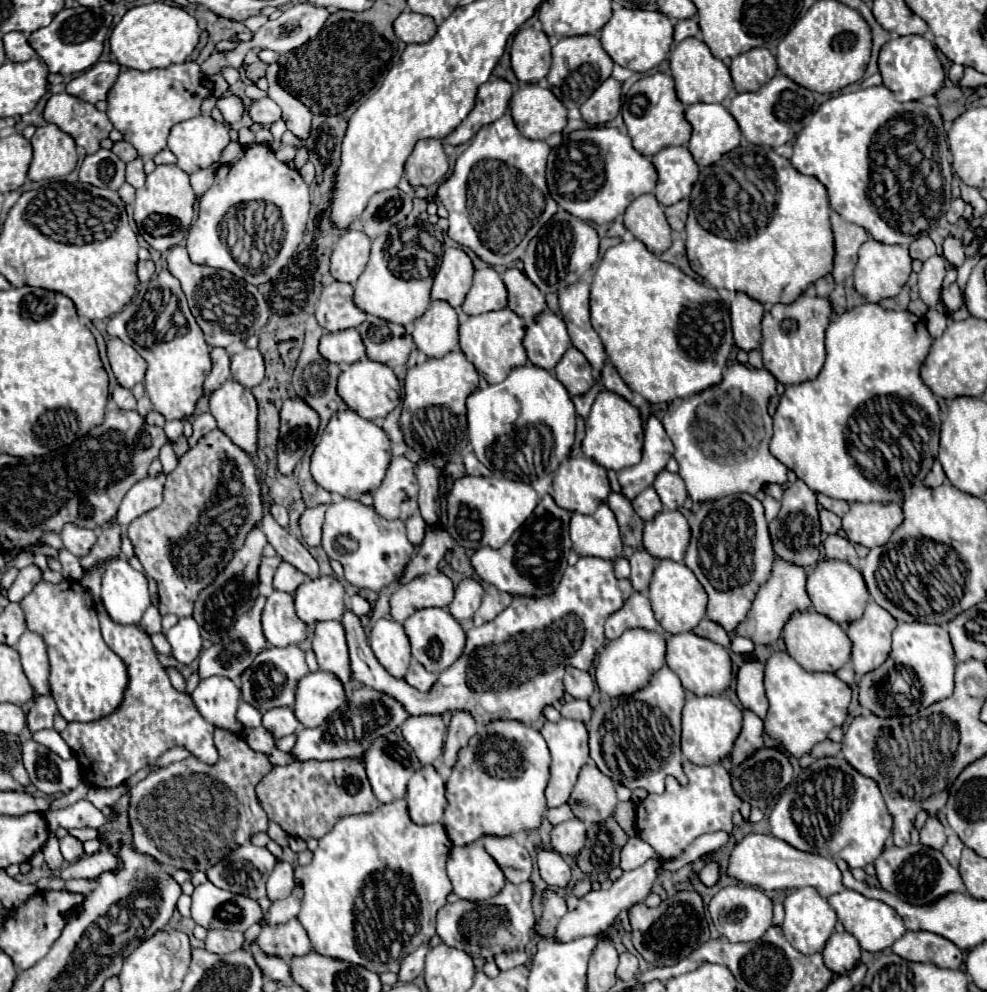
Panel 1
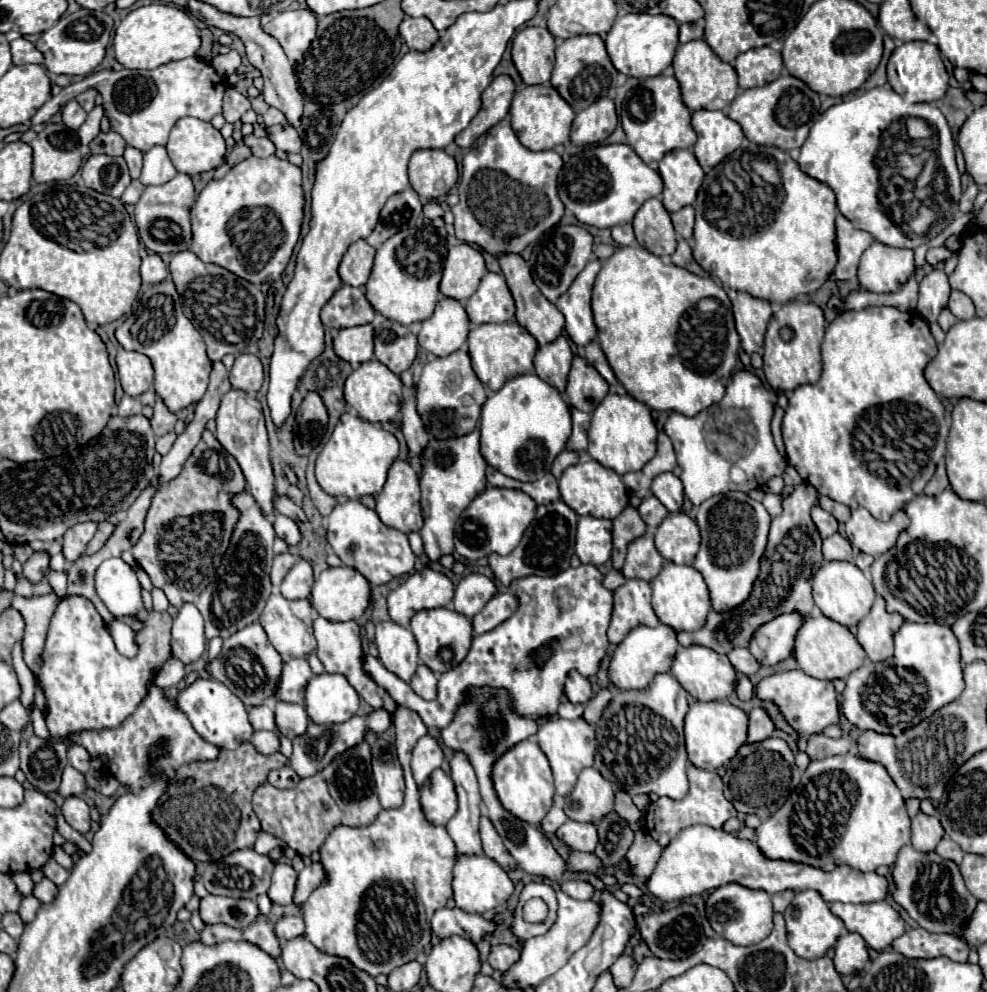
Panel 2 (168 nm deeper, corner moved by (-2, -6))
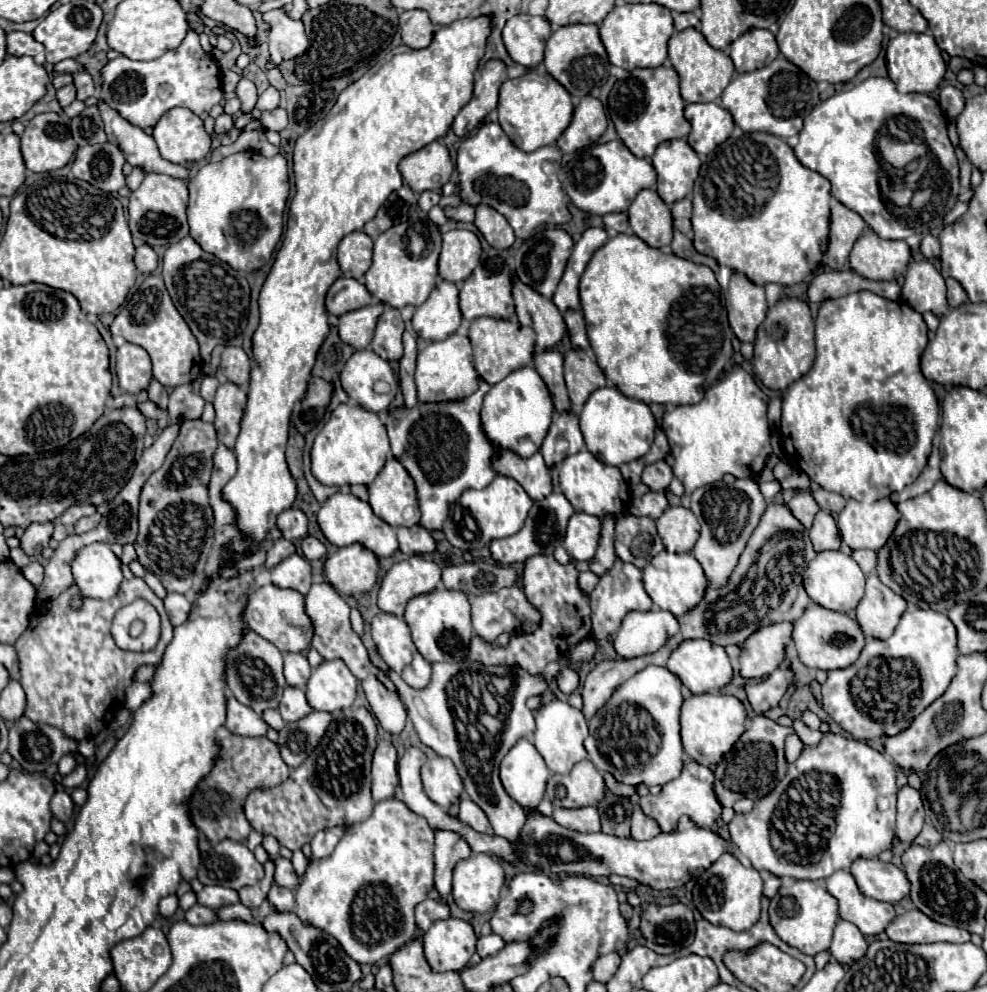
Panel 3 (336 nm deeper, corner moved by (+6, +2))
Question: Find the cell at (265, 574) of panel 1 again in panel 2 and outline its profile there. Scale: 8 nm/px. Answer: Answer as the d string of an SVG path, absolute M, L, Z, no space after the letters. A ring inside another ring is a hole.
M281 553L275 557L275 563L273 563L273 571L271 571L271 581L273 585L279 585L283 581L283 577L287 575L287 571L299 561L297 555L293 553Z

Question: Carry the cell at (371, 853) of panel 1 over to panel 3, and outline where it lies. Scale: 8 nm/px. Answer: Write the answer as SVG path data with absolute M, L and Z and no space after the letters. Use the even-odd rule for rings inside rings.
M391 797L375 803L373 815L367 821L347 825L329 857L309 863L301 885L295 889L295 913L303 919L303 923L311 923L311 927L319 927L321 931L333 935L353 961L361 965L375 965L393 955L399 947L403 947L403 943L411 941L417 931L415 905L427 899L429 891L435 889L433 875L433 829L427 819L407 811L403 801Z

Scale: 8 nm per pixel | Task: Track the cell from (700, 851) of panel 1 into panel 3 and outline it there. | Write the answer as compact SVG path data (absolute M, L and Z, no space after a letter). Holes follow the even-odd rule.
M637 807L631 819L631 837L637 841L647 841L647 839L653 839L659 831L661 829L657 827L657 823L647 815L643 815L643 811Z

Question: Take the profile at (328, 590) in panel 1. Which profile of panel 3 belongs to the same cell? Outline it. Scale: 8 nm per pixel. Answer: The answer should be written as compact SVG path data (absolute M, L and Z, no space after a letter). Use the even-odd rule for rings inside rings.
M359 543L335 549L323 561L323 581L341 595L359 595L377 581L377 557Z

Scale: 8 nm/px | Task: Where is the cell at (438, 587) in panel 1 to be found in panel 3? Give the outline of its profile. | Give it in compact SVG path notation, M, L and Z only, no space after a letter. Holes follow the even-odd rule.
M411 555L395 563L381 581L379 609L395 617L403 617L409 599L431 593L441 583L441 567L421 555Z

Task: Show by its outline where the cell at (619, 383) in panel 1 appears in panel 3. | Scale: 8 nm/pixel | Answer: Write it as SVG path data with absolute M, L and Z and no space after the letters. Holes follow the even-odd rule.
M567 311L565 323L567 323L567 333L571 337L571 343L579 349L587 349L589 339L587 339L587 327L585 327L583 313L581 311Z

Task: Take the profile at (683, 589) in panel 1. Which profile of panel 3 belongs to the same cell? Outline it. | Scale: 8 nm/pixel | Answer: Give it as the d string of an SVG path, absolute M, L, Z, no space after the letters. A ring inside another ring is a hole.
M661 551L659 555L655 555L651 559L651 563L643 569L643 583L645 583L645 591L651 597L651 601L663 609L663 611L671 611L675 617L685 615L687 611L691 611L693 607L699 605L699 601L703 599L703 593L707 589L707 579L705 573L699 565L699 561L691 555L691 553L667 553Z

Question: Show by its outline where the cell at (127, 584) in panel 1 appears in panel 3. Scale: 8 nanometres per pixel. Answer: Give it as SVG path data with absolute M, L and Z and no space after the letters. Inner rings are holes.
M91 543L77 551L73 577L81 593L95 599L113 599L123 581L121 561L107 543Z

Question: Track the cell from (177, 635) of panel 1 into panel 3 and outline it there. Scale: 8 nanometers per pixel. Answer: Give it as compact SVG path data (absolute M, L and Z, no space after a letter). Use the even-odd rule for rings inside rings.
M167 593L165 609L173 627L187 623L187 615L191 615L191 601L181 593Z

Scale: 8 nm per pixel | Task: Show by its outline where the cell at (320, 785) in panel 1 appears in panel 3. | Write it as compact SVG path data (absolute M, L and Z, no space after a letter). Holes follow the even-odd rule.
M365 707L335 711L333 715L333 723L317 745L317 749L321 749L321 765L317 753L309 755L301 767L291 771L287 781L271 789L253 789L243 805L247 821L255 831L277 837L277 841L291 851L301 849L315 833L327 827L365 821L373 809L371 757L377 745L375 717ZM319 789L323 791L323 801Z

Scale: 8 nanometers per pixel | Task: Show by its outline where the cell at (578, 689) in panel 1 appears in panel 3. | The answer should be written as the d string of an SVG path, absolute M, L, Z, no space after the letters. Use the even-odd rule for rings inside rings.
M563 665L555 679L557 679L557 685L559 685L561 693L569 695L569 693L575 693L579 689L579 675L569 665Z

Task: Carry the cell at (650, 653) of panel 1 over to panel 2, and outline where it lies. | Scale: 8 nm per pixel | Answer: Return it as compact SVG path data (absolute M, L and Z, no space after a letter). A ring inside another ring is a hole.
M639 625L627 633L627 637L617 645L611 665L609 677L617 689L645 689L657 673L667 673L671 669L673 657L677 653L677 633L669 625L647 627Z

